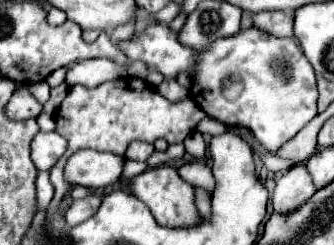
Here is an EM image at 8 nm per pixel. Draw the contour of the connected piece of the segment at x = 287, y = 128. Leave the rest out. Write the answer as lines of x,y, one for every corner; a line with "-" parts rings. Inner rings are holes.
152,24
136,42
124,40
118,42
118,48
130,58
130,60
142,60
152,70
162,72
166,78
174,78
182,70
196,72
190,96
196,100
196,104
214,120
220,120
226,126
246,126
254,132
254,136
260,140
260,144
268,152
278,152
282,144
288,142
288,136
296,136
314,116
316,116
316,76
306,60
304,52
294,40
272,36
260,28
248,28
238,32
230,38
218,38
206,52
194,52
182,44
178,44
178,34
168,30
162,24

